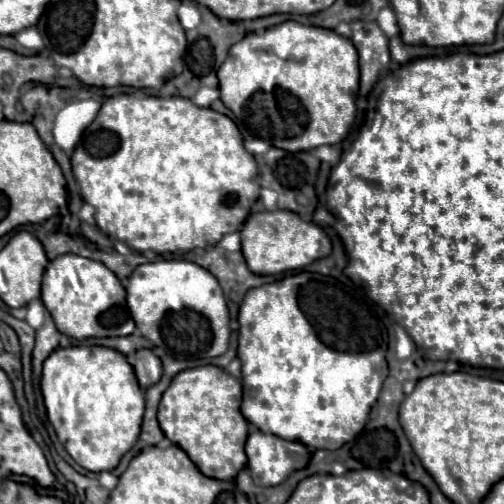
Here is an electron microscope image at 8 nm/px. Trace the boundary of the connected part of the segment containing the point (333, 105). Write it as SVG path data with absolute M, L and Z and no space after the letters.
M284 21L261 33L247 34L230 47L228 59L218 69L222 103L246 125L248 133L270 141L284 151L308 151L320 145L340 143L356 117L354 93L358 91L358 51L354 43L332 29Z

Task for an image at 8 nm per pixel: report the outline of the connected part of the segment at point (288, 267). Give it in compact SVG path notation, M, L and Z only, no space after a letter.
M262 211L248 217L244 227L240 229L242 237L242 253L250 271L256 275L278 275L288 271L300 271L306 265L328 257L332 251L332 243L322 227L304 221L294 211Z

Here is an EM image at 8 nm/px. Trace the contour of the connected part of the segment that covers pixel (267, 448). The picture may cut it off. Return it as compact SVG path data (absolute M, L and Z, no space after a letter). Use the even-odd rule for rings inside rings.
M254 431L246 441L248 469L256 485L276 487L310 461L310 449L298 441L286 441L270 433Z

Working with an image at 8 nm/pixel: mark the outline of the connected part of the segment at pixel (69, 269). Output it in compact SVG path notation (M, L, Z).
M68 253L50 261L44 273L42 301L60 333L72 339L124 337L136 331L136 325L128 313L126 291L118 277L104 263L80 255Z

